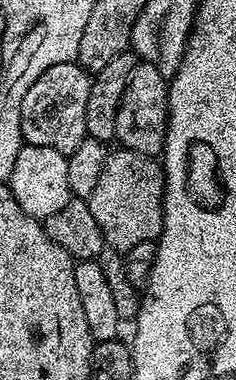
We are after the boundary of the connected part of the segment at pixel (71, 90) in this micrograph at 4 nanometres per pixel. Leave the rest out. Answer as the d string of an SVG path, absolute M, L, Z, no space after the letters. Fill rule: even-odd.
M78 61L53 64L25 92L21 100L21 132L23 141L29 146L57 148L57 152L68 155L87 137L85 107L89 105L89 88L92 75Z

